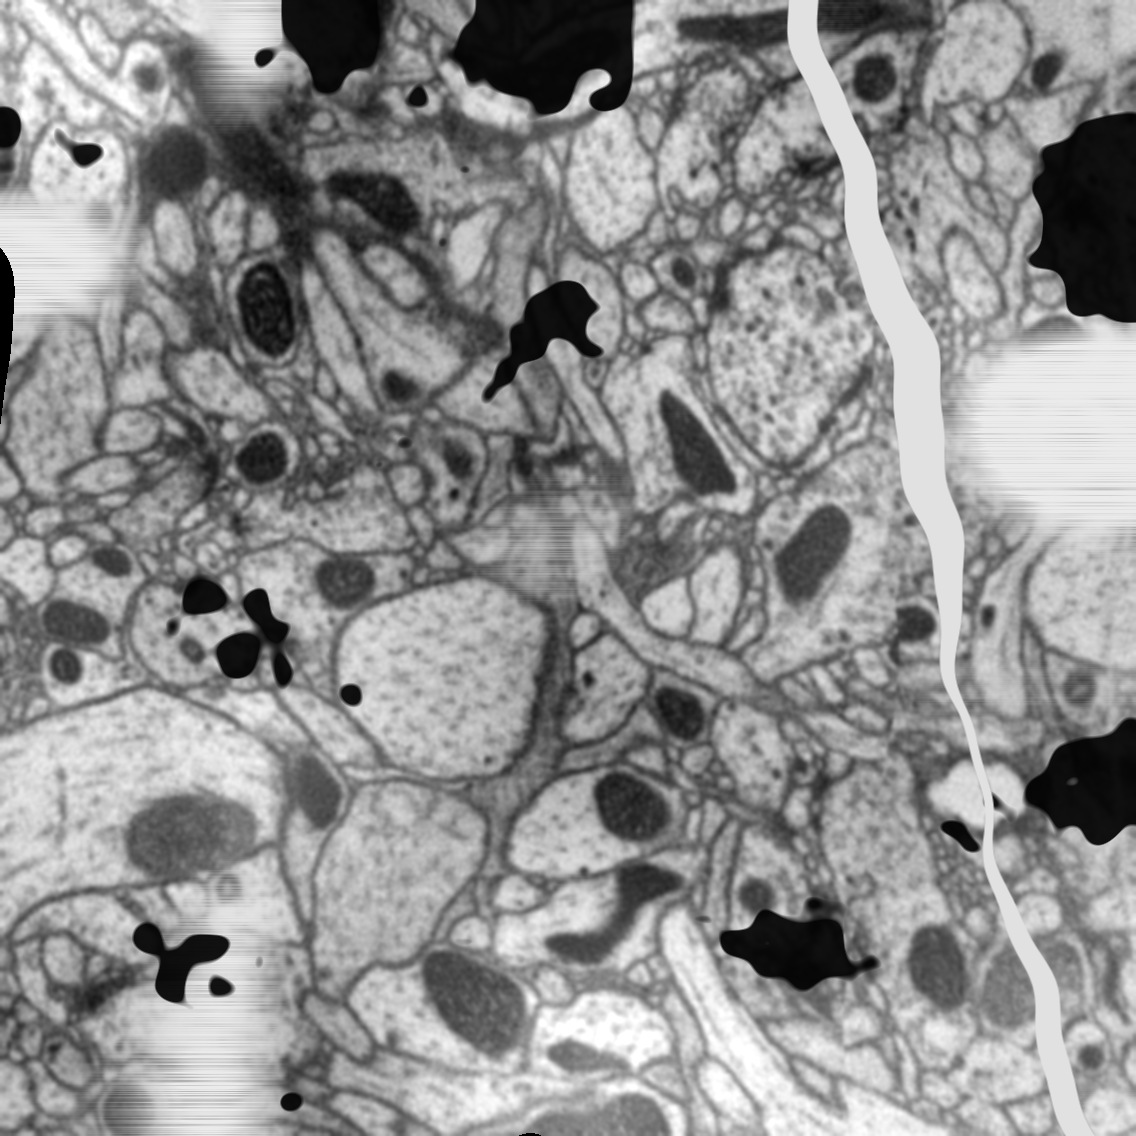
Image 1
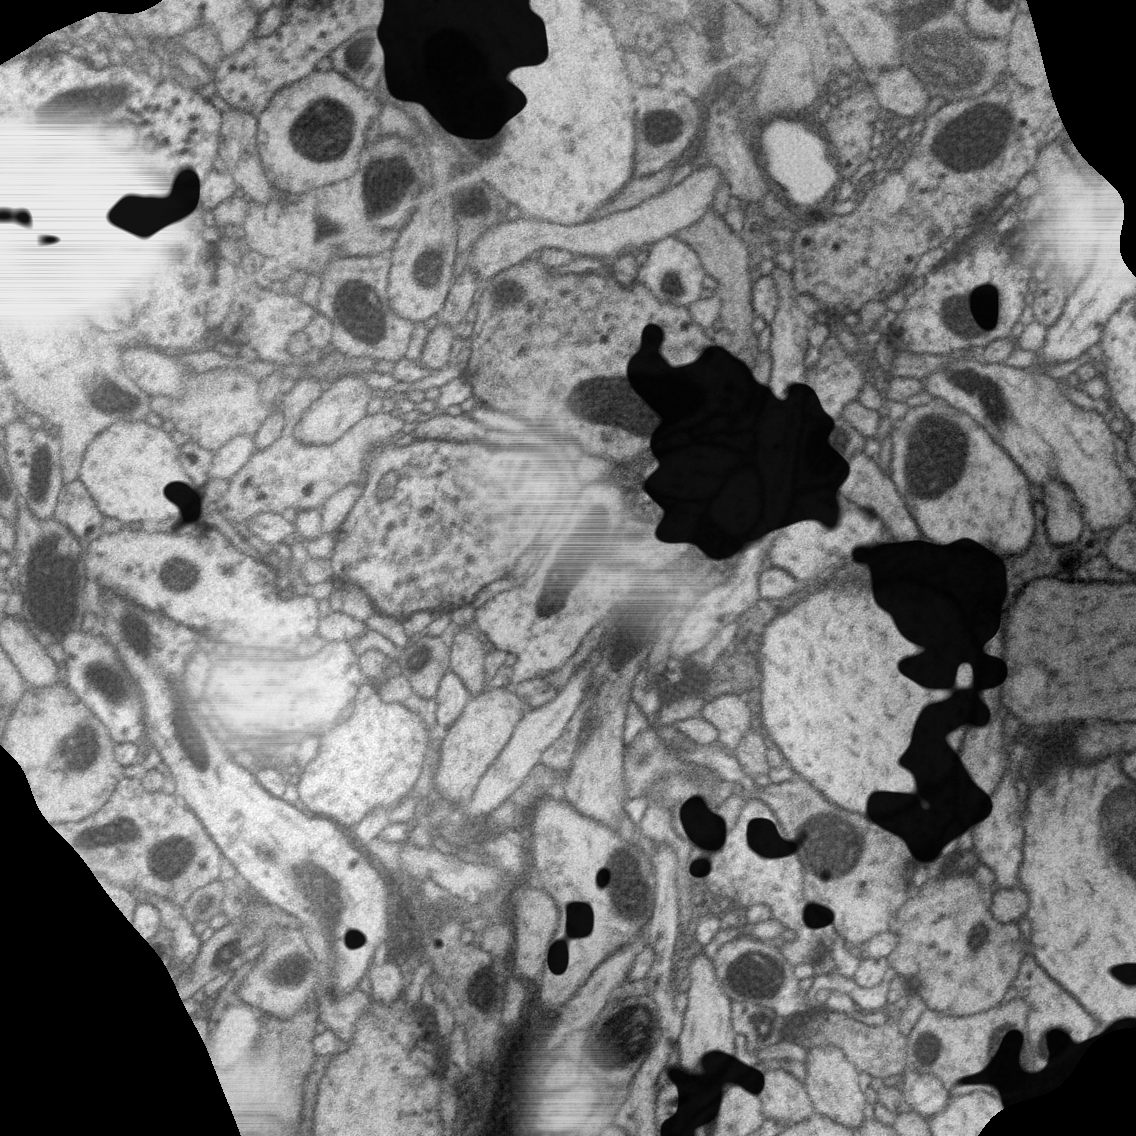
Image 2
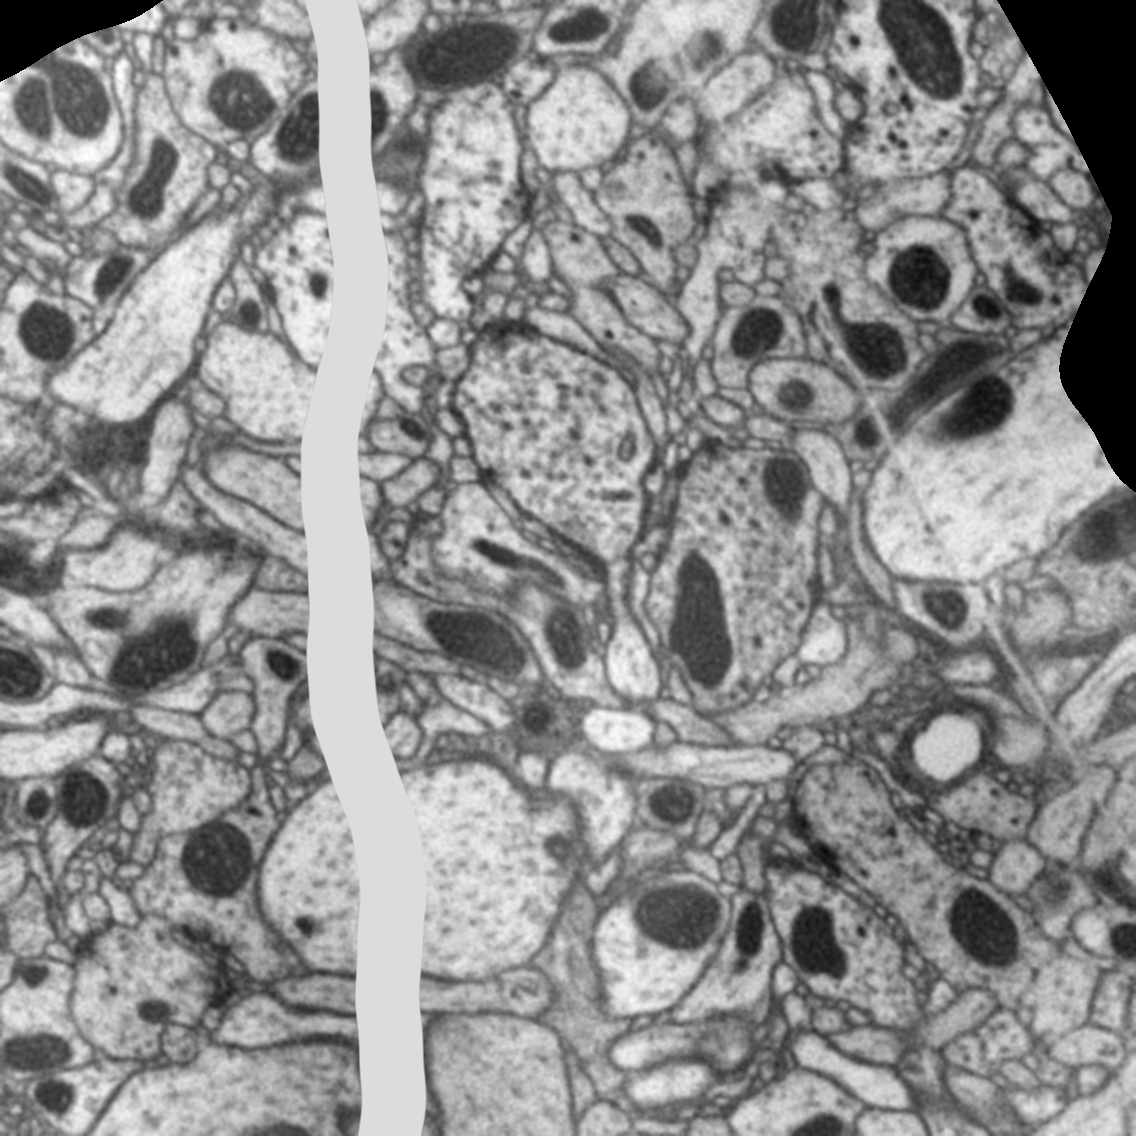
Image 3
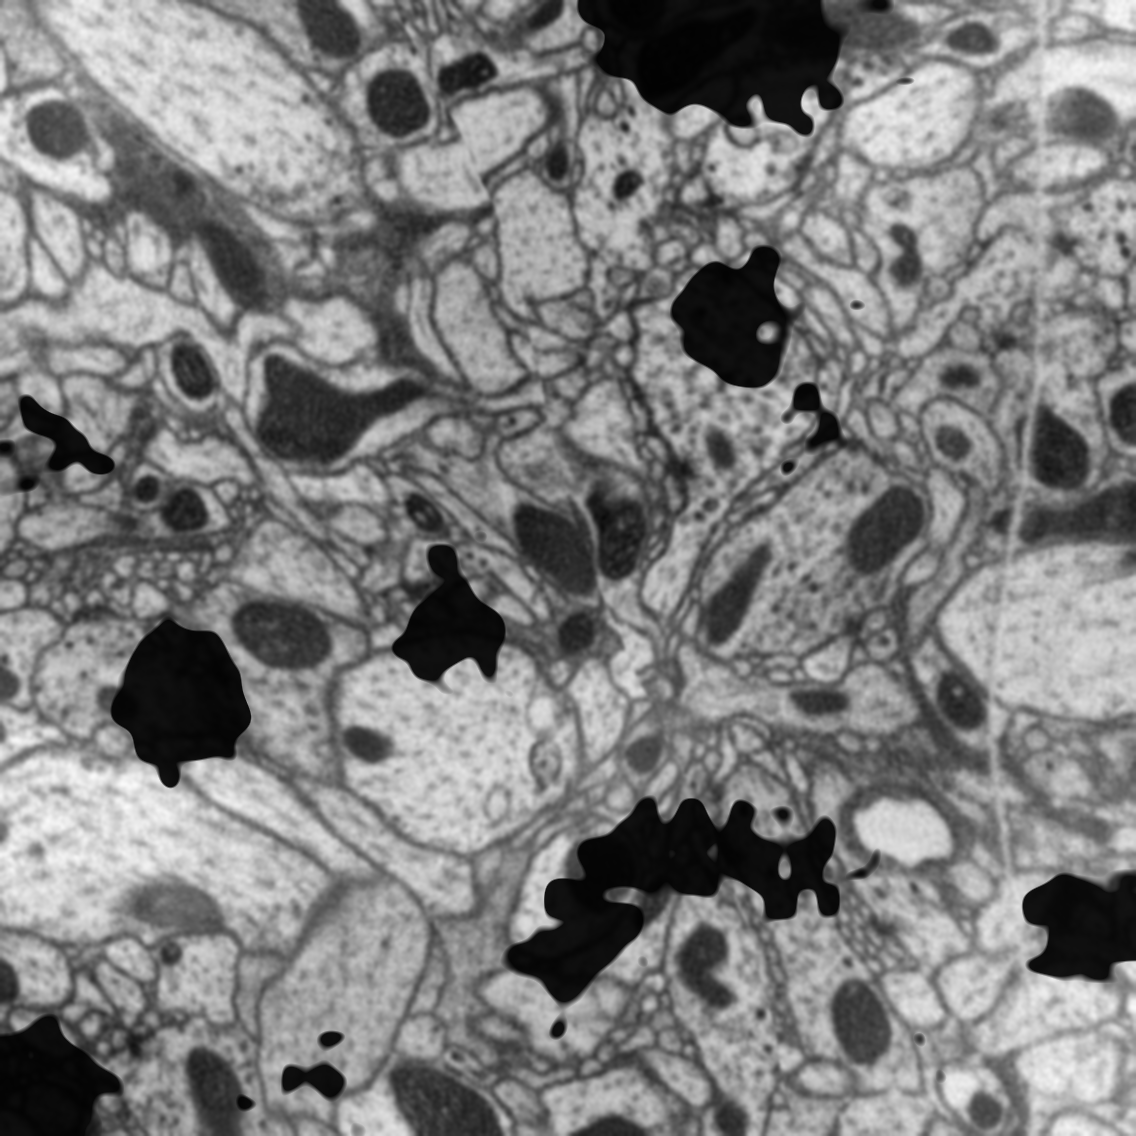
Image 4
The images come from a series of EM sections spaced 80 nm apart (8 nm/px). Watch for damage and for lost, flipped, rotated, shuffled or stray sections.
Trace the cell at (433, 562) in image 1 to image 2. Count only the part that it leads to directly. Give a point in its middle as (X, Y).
(751, 752)

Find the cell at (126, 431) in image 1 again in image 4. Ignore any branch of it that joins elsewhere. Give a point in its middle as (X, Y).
(82, 474)

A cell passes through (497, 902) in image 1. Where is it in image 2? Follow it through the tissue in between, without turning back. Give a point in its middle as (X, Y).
(1064, 521)

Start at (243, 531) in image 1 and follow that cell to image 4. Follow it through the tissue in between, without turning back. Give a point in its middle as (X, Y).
(282, 564)

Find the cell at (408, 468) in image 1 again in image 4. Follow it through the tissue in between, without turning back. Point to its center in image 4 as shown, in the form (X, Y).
(362, 525)

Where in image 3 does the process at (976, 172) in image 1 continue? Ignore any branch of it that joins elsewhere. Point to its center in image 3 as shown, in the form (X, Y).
(570, 190)

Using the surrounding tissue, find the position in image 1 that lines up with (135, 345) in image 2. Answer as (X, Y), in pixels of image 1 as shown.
(1095, 105)

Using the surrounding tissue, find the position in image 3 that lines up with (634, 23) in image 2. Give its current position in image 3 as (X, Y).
(1045, 580)

